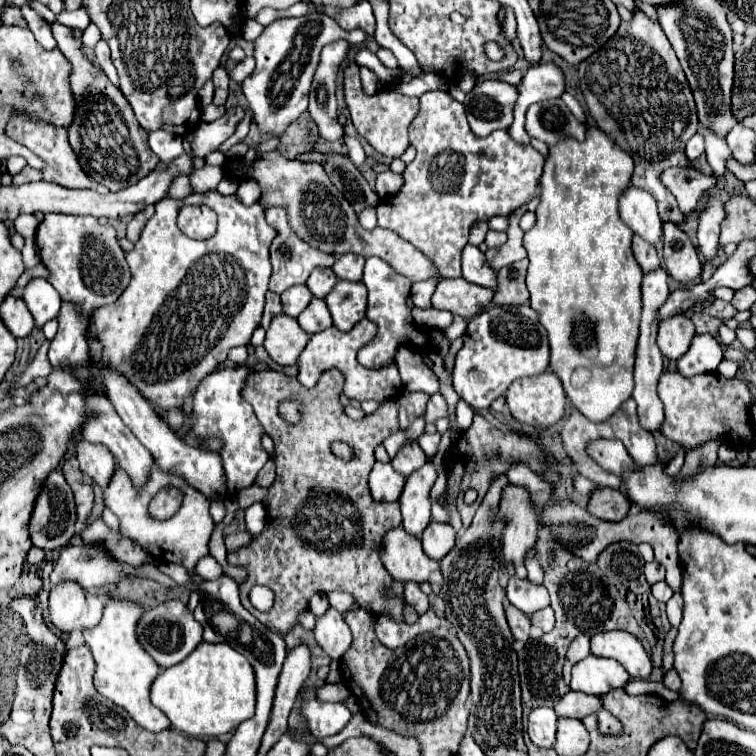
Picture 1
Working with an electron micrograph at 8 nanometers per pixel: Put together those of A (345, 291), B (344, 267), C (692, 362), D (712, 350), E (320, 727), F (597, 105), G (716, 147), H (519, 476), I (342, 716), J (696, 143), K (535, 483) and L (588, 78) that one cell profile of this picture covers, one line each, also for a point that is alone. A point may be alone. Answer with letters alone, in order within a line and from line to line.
A
B
C D
E I
F L
G
H K
J

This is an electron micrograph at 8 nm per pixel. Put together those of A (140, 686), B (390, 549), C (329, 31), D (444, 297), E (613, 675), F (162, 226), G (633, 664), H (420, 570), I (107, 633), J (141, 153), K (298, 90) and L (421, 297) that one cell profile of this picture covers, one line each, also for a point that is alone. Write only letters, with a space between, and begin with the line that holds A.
A I
B H
C K
D
E
F
G
J
L

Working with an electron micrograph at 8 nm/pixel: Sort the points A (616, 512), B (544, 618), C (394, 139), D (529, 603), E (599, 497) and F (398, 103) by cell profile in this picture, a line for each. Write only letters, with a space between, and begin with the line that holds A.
A E
B
C F
D

